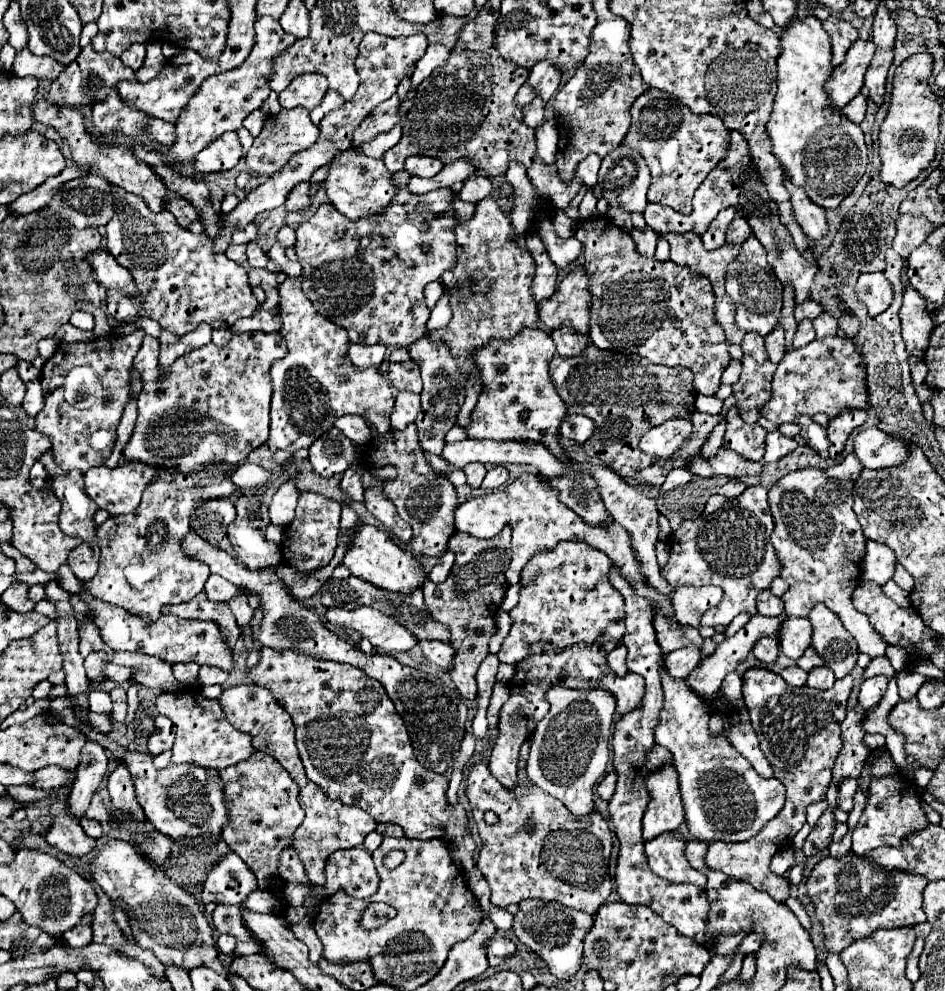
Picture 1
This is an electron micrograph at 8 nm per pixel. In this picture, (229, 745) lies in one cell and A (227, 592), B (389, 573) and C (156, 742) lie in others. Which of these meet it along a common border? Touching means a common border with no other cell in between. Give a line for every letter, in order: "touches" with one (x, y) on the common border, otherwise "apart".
A: apart
B: apart
C: touches (175, 727)

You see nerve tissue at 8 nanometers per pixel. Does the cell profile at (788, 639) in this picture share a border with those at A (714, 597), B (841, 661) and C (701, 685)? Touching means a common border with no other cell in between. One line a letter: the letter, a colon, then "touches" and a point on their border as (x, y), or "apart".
A: apart
B: touches (812, 630)
C: touches (780, 626)

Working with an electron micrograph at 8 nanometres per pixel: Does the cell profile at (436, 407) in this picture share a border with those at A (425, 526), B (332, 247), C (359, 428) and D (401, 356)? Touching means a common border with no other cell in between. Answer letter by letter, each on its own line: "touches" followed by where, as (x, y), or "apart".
A: touches (417, 437)
B: touches (417, 339)
C: apart
D: touches (418, 369)

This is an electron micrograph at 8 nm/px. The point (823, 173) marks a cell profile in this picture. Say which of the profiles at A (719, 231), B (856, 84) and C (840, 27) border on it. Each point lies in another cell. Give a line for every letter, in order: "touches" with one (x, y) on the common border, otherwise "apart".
A: apart
B: touches (828, 93)
C: touches (830, 42)

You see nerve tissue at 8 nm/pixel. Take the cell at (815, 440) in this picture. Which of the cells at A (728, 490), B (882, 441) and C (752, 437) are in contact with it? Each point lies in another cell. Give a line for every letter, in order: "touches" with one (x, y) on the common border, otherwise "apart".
A: apart
B: apart
C: apart

